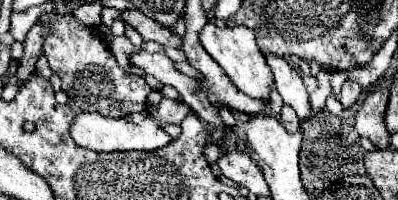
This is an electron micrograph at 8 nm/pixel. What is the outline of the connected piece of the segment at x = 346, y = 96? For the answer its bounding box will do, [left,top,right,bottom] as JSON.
[340,79,362,107]

